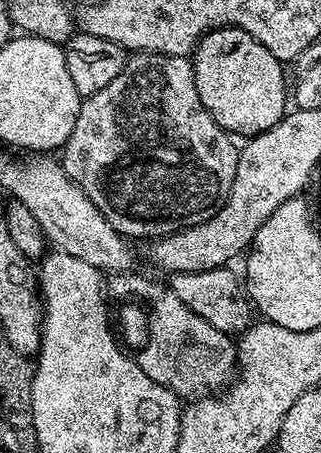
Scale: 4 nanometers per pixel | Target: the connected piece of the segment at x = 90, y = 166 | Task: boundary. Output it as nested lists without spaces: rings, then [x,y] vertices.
[[[131,53],[127,62],[123,64],[121,75],[113,79],[101,91],[97,91],[92,97],[82,98],[77,123],[73,123],[73,131],[69,139],[61,147],[61,164],[73,183],[82,187],[83,193],[105,215],[107,222],[128,239],[134,237],[151,237],[158,239],[168,233],[182,231],[192,225],[200,225],[202,221],[208,221],[211,214],[225,203],[229,191],[233,187],[233,175],[237,175],[237,159],[239,149],[234,145],[232,134],[220,127],[215,122],[213,115],[201,103],[201,95],[197,95],[197,83],[195,82],[195,67],[187,57],[177,55],[165,55],[164,53]]]

